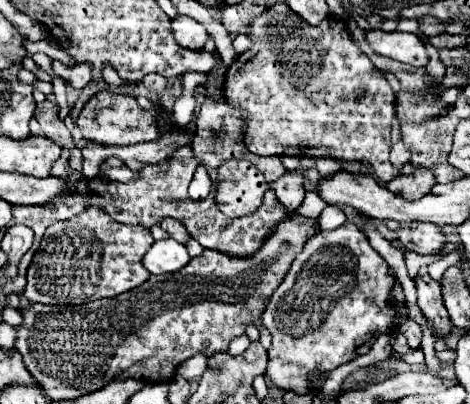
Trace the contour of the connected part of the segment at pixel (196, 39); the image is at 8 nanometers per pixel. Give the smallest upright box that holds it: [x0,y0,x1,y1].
[170,16,208,50]

